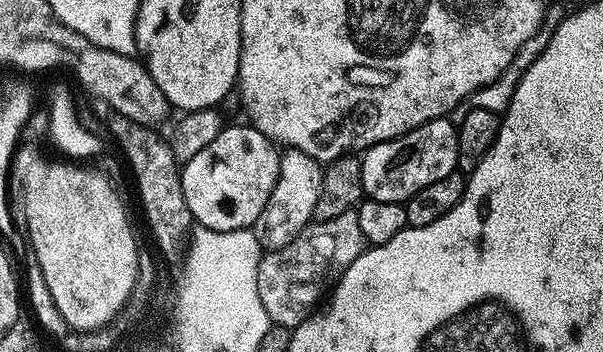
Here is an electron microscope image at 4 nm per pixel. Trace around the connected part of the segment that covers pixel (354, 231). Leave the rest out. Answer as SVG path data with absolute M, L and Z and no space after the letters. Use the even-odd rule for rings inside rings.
M352 211L337 215L337 219L315 221L285 247L266 250L257 267L257 295L261 295L261 307L265 307L268 322L294 331L318 306L315 304L319 296L334 286L343 272L363 254L364 248L361 223L357 223L357 215Z

